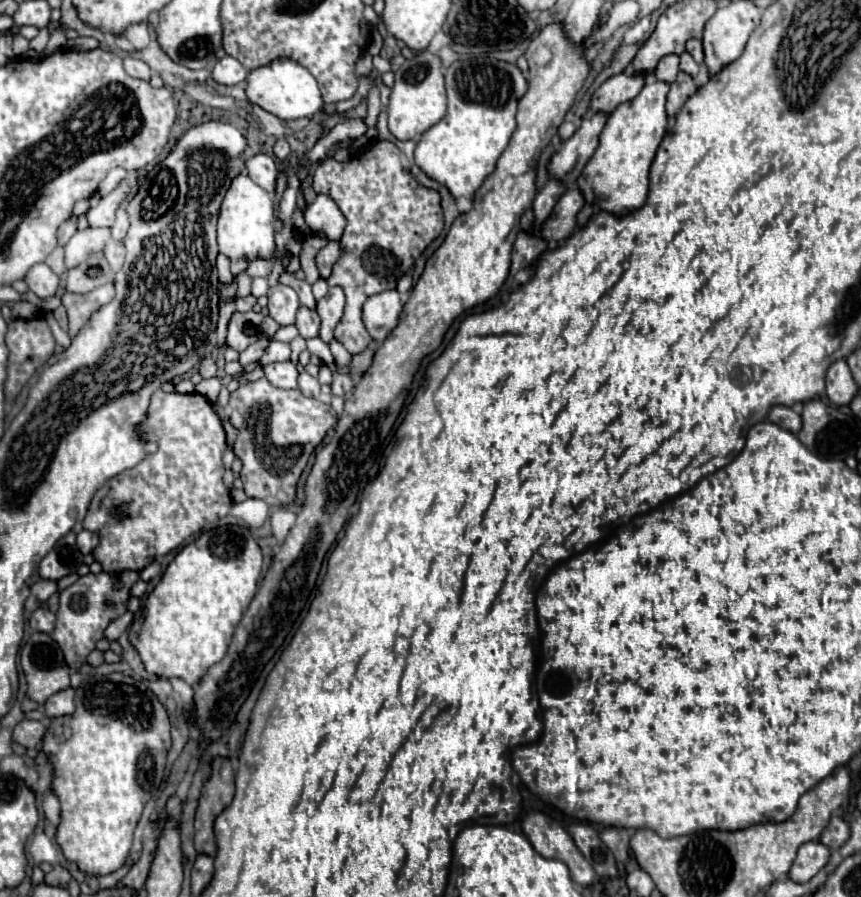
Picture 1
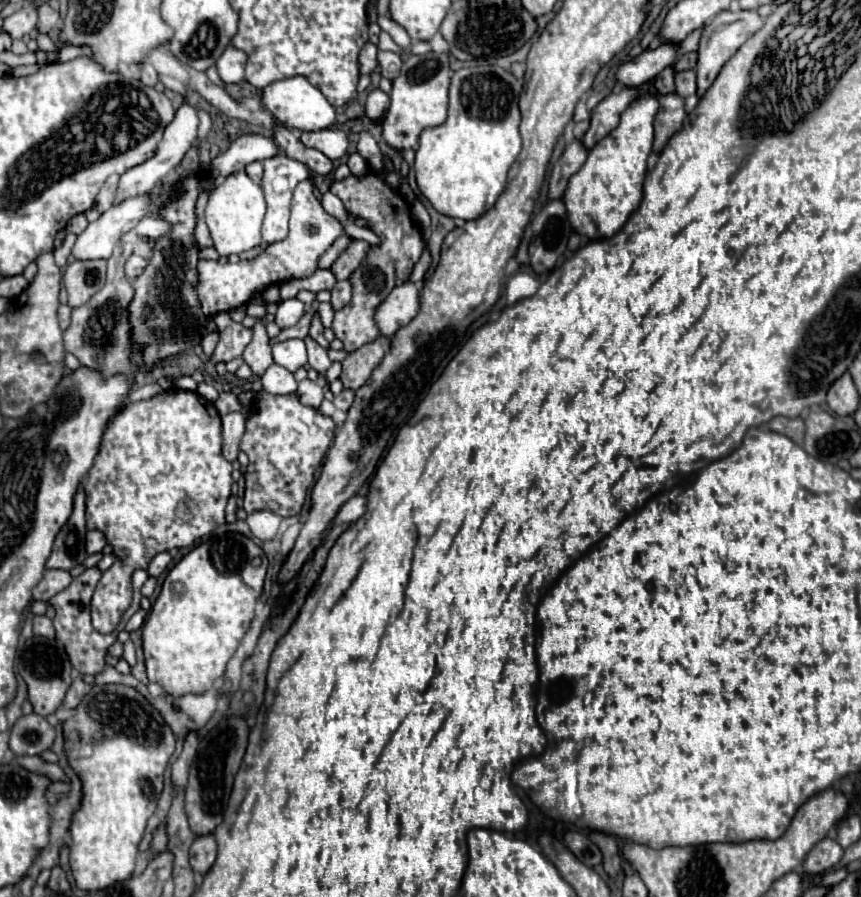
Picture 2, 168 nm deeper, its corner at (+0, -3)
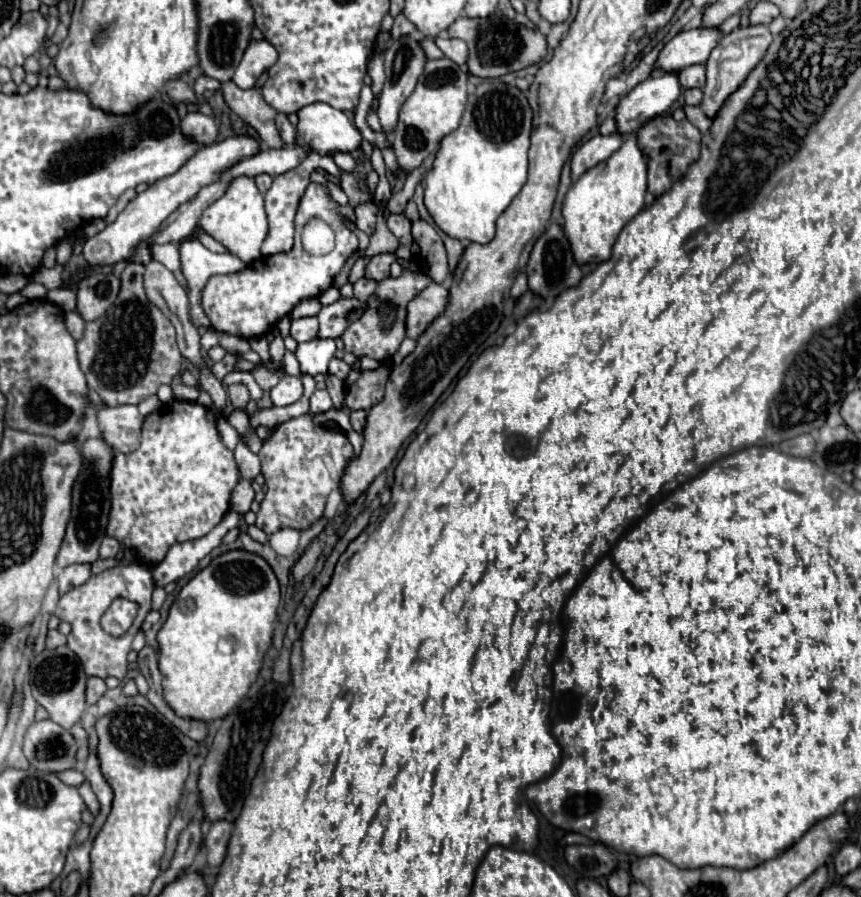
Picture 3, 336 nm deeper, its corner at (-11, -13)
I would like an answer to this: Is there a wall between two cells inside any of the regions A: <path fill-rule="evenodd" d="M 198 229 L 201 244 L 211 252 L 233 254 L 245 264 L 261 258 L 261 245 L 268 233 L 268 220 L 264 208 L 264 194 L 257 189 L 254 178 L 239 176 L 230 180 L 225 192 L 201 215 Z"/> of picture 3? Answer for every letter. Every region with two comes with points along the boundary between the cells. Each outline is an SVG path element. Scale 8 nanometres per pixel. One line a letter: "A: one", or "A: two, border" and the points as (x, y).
A: two, border (200, 231), (211, 235), (229, 252)

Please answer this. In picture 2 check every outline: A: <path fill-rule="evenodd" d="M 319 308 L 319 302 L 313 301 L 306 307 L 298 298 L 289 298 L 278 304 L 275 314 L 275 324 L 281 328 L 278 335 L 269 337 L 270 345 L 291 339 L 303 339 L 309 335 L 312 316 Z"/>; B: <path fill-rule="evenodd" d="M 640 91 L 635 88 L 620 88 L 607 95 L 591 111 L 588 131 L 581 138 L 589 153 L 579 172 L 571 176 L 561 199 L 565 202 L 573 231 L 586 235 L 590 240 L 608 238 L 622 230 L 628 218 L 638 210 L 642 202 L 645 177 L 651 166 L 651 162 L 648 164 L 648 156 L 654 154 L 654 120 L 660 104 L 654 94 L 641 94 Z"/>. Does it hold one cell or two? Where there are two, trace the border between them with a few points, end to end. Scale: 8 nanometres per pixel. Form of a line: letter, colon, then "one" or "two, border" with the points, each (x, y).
A: two, border (307, 307), (298, 321), (290, 327), (281, 329)
B: two, border (640, 94), (621, 112), (617, 124), (588, 150)

